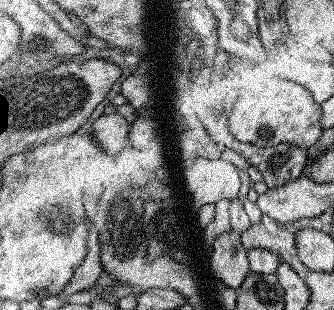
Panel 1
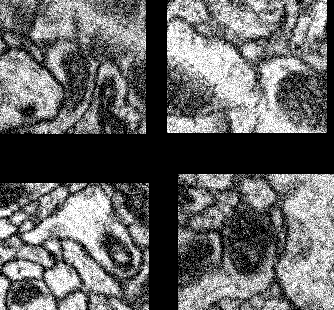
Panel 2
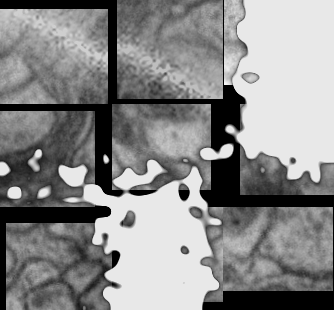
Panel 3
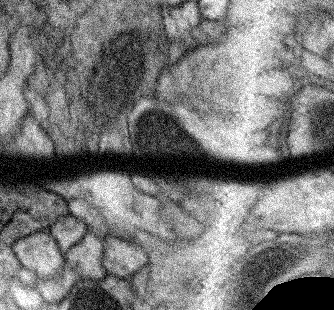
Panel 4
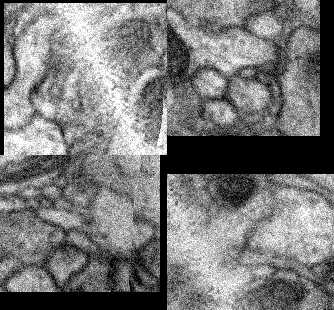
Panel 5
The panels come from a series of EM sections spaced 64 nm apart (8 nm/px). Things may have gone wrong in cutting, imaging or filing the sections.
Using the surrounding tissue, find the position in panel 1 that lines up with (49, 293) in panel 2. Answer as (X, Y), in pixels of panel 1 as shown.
(245, 287)

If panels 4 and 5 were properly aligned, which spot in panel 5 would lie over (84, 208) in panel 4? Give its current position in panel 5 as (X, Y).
(86, 237)

